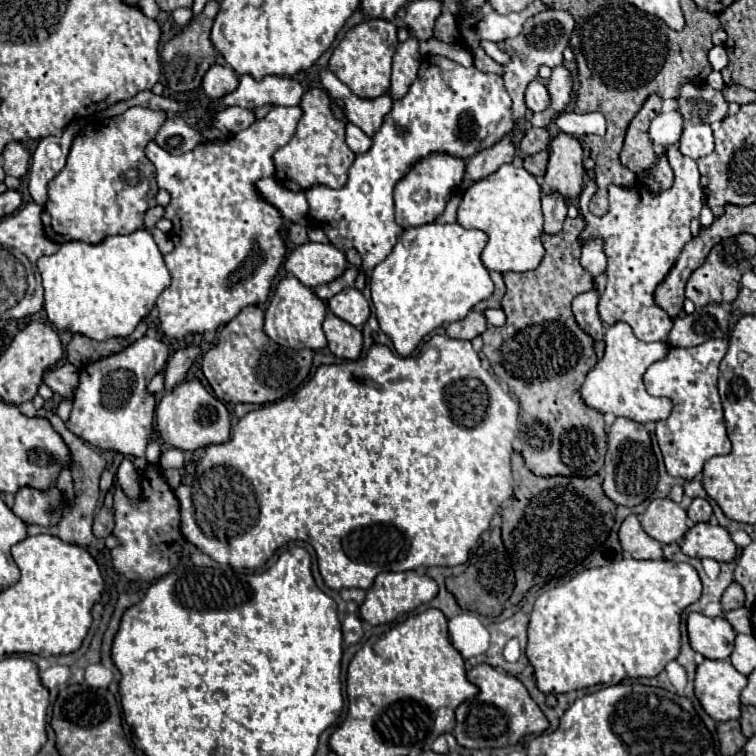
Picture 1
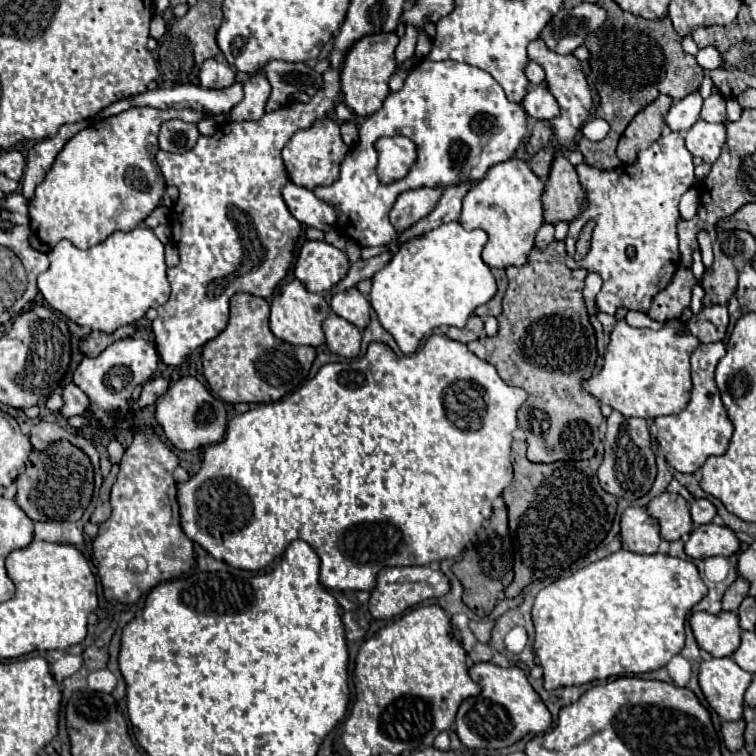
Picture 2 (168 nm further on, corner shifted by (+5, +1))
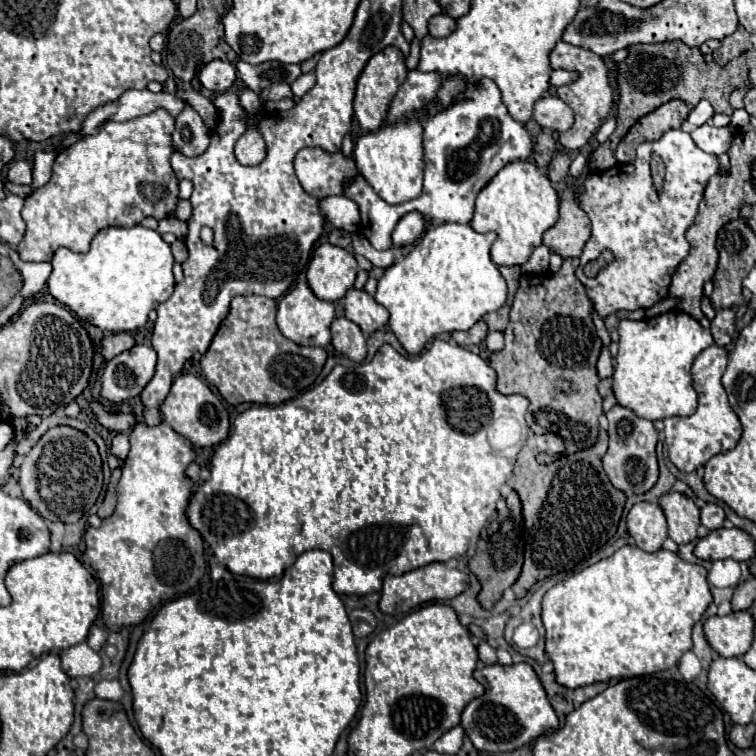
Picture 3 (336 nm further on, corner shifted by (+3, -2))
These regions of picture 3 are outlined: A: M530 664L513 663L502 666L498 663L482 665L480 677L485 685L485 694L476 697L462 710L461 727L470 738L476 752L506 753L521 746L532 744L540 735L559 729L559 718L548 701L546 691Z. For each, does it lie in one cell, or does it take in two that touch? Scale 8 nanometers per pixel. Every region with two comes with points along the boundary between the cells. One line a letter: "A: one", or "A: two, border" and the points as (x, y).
A: one

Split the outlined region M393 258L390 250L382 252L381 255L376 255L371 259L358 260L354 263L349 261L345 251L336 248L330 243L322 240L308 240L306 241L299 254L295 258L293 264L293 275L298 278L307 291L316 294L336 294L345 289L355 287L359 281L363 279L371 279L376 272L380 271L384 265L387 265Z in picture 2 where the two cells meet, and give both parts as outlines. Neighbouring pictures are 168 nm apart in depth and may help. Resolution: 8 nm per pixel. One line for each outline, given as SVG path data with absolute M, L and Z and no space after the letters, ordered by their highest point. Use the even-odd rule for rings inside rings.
M308 240L299 250L293 266L293 275L307 291L326 295L346 277L351 261L345 251L324 240Z
M386 250L386 252L382 252L381 255L376 255L371 259L360 259L354 263L351 263L346 277L344 277L342 281L337 283L336 286L331 289L330 295L355 287L357 283L363 279L371 279L373 275L380 271L384 265L387 265L392 258L393 255L391 251Z

